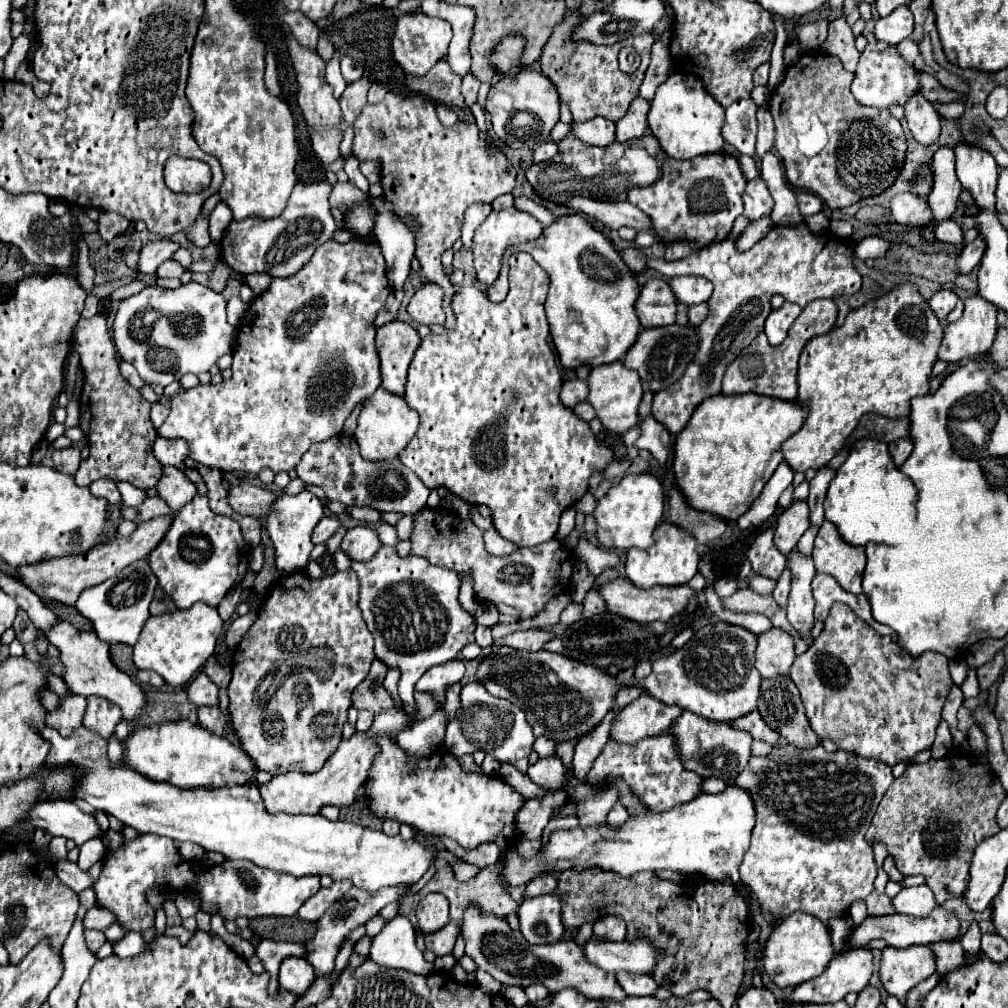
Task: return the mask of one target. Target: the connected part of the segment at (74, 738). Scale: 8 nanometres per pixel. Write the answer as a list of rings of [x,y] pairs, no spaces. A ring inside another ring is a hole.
[[[47,725],[37,727],[39,735],[49,741],[51,749],[47,753],[47,767],[67,767],[77,765],[83,767],[85,773],[79,775],[79,781],[75,781],[73,797],[85,799],[99,811],[105,811],[107,815],[113,815],[127,827],[137,829],[139,833],[155,833],[171,837],[173,841],[191,841],[195,845],[201,845],[207,853],[221,853],[225,859],[247,859],[263,869],[283,871],[291,873],[295,877],[303,875],[331,875],[333,881],[341,881],[349,877],[355,887],[377,891],[379,887],[395,887],[395,885],[413,885],[417,883],[427,869],[435,863],[435,855],[431,849],[427,849],[423,843],[413,839],[403,839],[401,835],[389,837],[383,831],[367,829],[357,823],[343,823],[343,821],[329,821],[321,815],[269,815],[265,811],[263,799],[259,795],[259,789],[253,783],[247,783],[245,787],[225,787],[215,791],[187,791],[179,789],[169,783],[151,781],[149,777],[143,777],[143,773],[131,769],[125,763],[113,765],[107,757],[107,739],[99,737],[99,733],[91,733],[87,727],[79,727],[71,737],[61,737],[57,729],[51,729]]]

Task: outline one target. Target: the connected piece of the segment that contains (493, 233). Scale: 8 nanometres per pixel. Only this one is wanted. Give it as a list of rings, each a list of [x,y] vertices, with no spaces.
[[[515,207],[505,209],[505,211],[491,211],[487,215],[487,219],[479,225],[479,229],[475,231],[473,237],[473,261],[475,261],[475,277],[479,283],[483,283],[485,287],[489,287],[491,283],[495,283],[497,275],[499,275],[499,259],[503,255],[503,251],[509,245],[515,243],[523,243],[523,241],[531,241],[543,235],[543,225],[529,213],[517,211]]]

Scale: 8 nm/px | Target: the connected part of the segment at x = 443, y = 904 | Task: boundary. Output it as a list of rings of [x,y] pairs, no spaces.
[[[429,893],[417,907],[419,929],[423,933],[435,933],[449,923],[449,901],[441,893]]]

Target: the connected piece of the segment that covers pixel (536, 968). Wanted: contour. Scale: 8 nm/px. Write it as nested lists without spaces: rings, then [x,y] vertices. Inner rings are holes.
[[[469,907],[465,911],[461,933],[467,945],[465,953],[475,961],[479,969],[487,971],[503,985],[523,987],[531,983],[543,983],[551,993],[575,987],[589,999],[595,997],[623,1001],[627,997],[627,993],[615,981],[615,975],[603,973],[603,969],[591,965],[583,957],[583,949],[575,941],[559,941],[553,945],[529,945],[519,931],[517,933],[511,931],[505,919],[499,919],[491,913],[481,913],[477,907]]]

